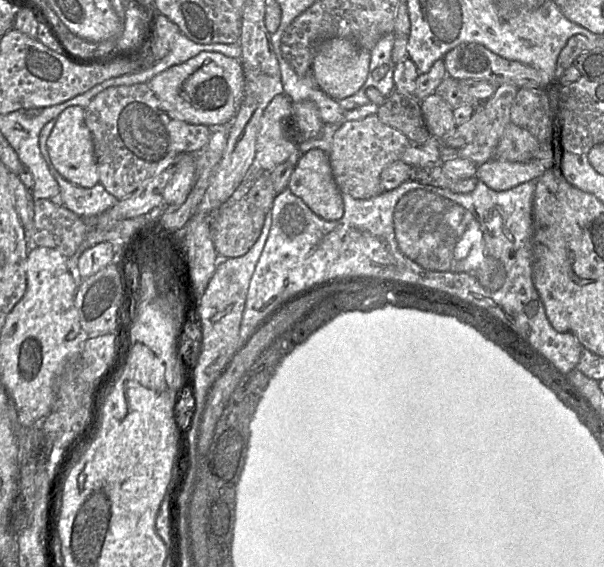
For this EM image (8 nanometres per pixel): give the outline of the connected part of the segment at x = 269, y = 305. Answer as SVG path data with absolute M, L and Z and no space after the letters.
M408 180L395 189L383 191L368 199L356 199L348 194L342 193L344 213L340 219L334 221L320 218L299 197L294 195L290 189L284 189L276 195L270 209L272 213L272 224L266 243L251 277L240 325L240 343L236 348L239 348L244 344L249 336L256 330L256 326L259 322L272 309L276 308L301 290L318 282L338 276L367 275L422 284L445 291L463 300L481 306L520 333L532 346L548 357L561 371L566 374L569 373L576 368L581 357L582 349L585 347L572 333L558 332L554 329L547 318L543 302L534 285L532 205L535 189L535 181L527 181L508 190L495 191L478 180L476 188L471 193L461 194L454 193L448 189Z

